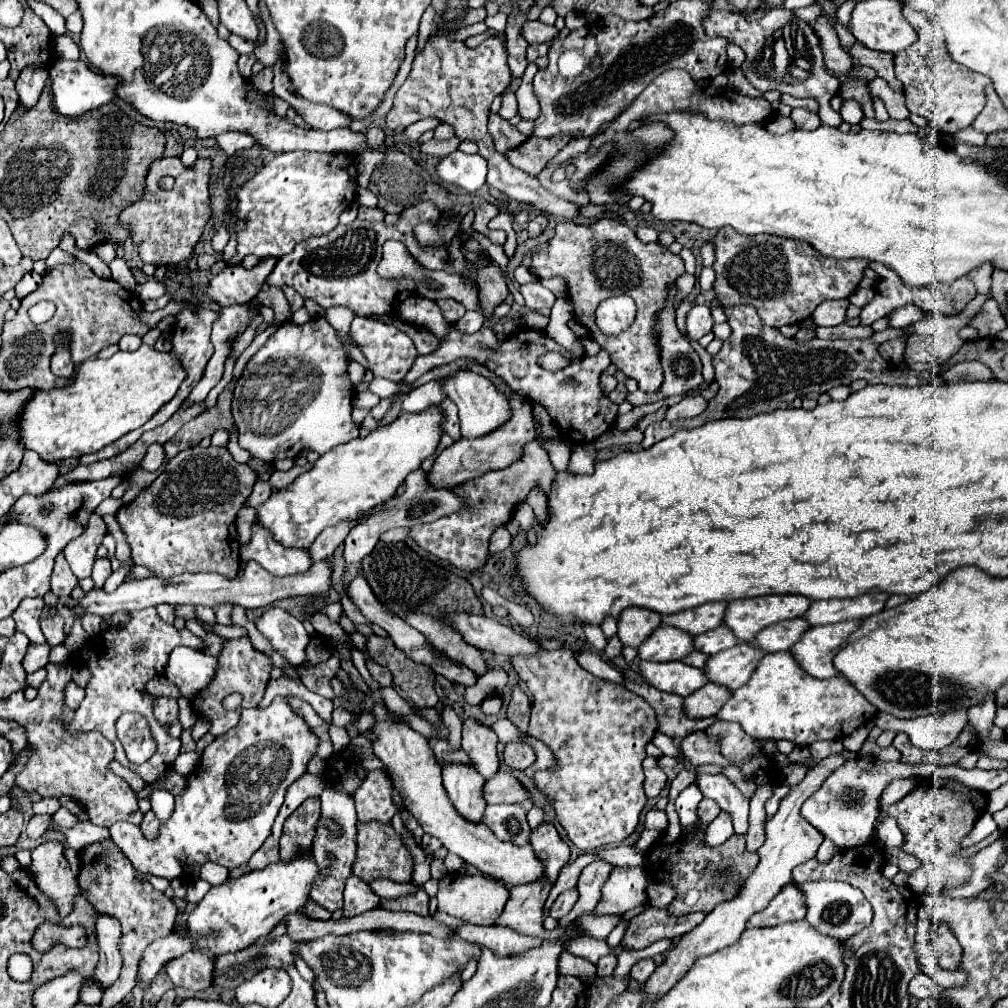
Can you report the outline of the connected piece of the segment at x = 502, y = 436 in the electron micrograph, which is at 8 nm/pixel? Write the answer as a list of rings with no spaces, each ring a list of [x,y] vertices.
[[[475,363],[465,366],[463,369],[488,376],[496,384],[496,388],[506,396],[506,400],[510,402],[512,416],[510,416],[508,422],[504,422],[500,428],[496,428],[496,432],[490,432],[488,436],[480,436],[480,438],[474,438],[474,440],[472,438],[460,438],[450,448],[446,448],[436,458],[432,470],[428,472],[428,480],[436,486],[456,486],[456,484],[462,484],[464,480],[474,480],[476,476],[484,476],[484,472],[508,468],[508,464],[514,464],[516,460],[520,460],[520,456],[524,456],[524,446],[528,442],[536,440],[532,406],[530,406],[528,400],[524,400],[524,396],[518,396],[518,392],[512,392],[508,384],[504,384],[504,380],[500,380],[495,373],[484,366]]]

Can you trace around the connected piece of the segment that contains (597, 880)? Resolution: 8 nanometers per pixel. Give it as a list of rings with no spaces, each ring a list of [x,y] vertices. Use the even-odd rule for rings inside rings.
[[[596,860],[590,862],[580,878],[578,878],[578,892],[580,892],[580,900],[576,902],[576,906],[572,908],[572,912],[568,912],[568,916],[564,916],[564,920],[558,922],[560,928],[566,928],[574,922],[576,916],[580,916],[582,912],[594,910],[596,904],[600,902],[600,888],[604,886],[604,880],[608,880],[608,872],[612,872],[612,864],[604,862],[604,860]]]

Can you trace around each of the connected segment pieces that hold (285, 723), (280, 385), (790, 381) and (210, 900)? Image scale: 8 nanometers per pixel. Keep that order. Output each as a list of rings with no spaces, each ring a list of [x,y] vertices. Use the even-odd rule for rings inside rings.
[[[276,696],[268,708],[248,708],[241,711],[240,722],[228,730],[224,736],[218,736],[210,746],[206,746],[200,766],[188,776],[188,788],[182,796],[176,798],[174,814],[168,822],[162,822],[160,834],[156,840],[146,840],[136,824],[116,822],[110,826],[110,836],[116,846],[134,862],[142,862],[152,854],[152,864],[132,864],[142,874],[162,876],[166,880],[182,878],[196,880],[200,864],[212,860],[226,868],[236,868],[246,864],[252,854],[264,844],[270,836],[274,818],[284,802],[286,788],[306,772],[306,764],[316,756],[320,738],[308,728],[302,716],[292,712],[288,696]]]
[[[312,318],[310,322],[298,326],[290,320],[282,322],[278,332],[268,338],[268,342],[250,358],[244,370],[274,370],[270,374],[246,374],[242,372],[232,398],[232,416],[240,434],[240,446],[252,456],[272,464],[282,458],[296,458],[304,448],[318,454],[326,454],[338,444],[358,438],[360,426],[354,424],[350,412],[350,402],[354,396],[352,382],[346,372],[348,356],[326,318]]]
[[[752,306],[724,308],[728,324],[732,326],[732,336],[724,342],[722,350],[712,358],[716,372],[716,382],[720,390],[710,400],[708,408],[690,420],[660,420],[646,428],[642,446],[650,448],[652,444],[668,438],[676,430],[696,428],[708,420],[720,418],[750,418],[762,412],[772,412],[778,408],[788,408],[796,396],[806,396],[808,392],[828,392],[830,388],[850,384],[858,378],[864,378],[868,384],[888,384],[888,386],[920,386],[930,382],[928,376],[916,378],[916,372],[910,376],[902,374],[894,364],[888,364],[880,354],[878,346],[896,336],[904,336],[902,330],[886,328],[884,332],[874,332],[868,340],[810,340],[794,342],[792,338],[782,336],[776,328],[764,326],[760,316]]]
[[[300,850],[288,862],[280,860],[276,864],[268,864],[264,870],[254,870],[236,880],[228,880],[228,884],[212,886],[190,914],[188,932],[200,938],[198,950],[210,950],[212,956],[242,950],[254,944],[260,936],[270,934],[284,920],[284,916],[300,912],[310,898],[310,888],[314,888],[318,880],[320,868],[314,858],[314,850]],[[222,928],[228,930],[226,938],[220,936]]]

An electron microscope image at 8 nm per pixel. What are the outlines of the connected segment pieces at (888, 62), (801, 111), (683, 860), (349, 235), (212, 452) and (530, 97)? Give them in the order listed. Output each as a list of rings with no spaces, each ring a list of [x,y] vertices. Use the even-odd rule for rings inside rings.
[[[854,44],[850,48],[850,54],[854,58],[854,64],[864,64],[864,66],[870,66],[878,72],[880,78],[884,78],[890,88],[894,90],[902,90],[902,84],[896,80],[894,76],[894,68],[892,68],[892,60],[894,56],[892,54],[884,54],[884,52],[876,52],[876,50],[870,50],[870,48],[864,48],[860,44]]]
[[[794,108],[790,118],[794,120],[796,128],[800,128],[800,130],[816,130],[822,124],[818,114],[814,114],[814,112],[806,110],[806,108]]]
[[[702,800],[698,804],[698,820],[700,828],[686,840],[678,838],[672,844],[662,844],[656,842],[648,852],[646,852],[646,872],[648,876],[652,874],[654,882],[662,884],[672,884],[676,888],[676,900],[668,904],[668,912],[672,916],[684,916],[690,912],[712,912],[716,904],[732,900],[738,896],[740,888],[744,886],[746,878],[754,872],[758,864],[758,854],[746,850],[746,840],[744,836],[730,836],[724,844],[720,846],[706,846],[704,834],[708,824],[712,822],[712,810],[716,810],[718,804],[712,800]],[[696,892],[696,900],[694,900]]]
[[[420,204],[414,208],[406,208],[400,220],[394,226],[386,226],[384,222],[362,222],[354,220],[350,224],[338,224],[332,232],[326,236],[318,236],[312,240],[302,240],[296,244],[296,248],[282,256],[272,270],[272,274],[266,278],[266,286],[294,288],[304,300],[314,300],[324,310],[332,306],[344,306],[356,312],[358,316],[394,316],[398,314],[400,304],[406,300],[406,296],[400,296],[400,292],[414,292],[414,284],[410,280],[384,280],[376,274],[376,266],[382,258],[382,244],[386,240],[400,240],[410,254],[426,268],[430,270],[442,270],[448,262],[448,250],[444,246],[434,248],[422,248],[418,240],[414,238],[414,226],[418,222],[436,222],[440,216],[438,208],[434,204]]]
[[[194,446],[178,452],[168,462],[166,472],[158,474],[134,502],[122,506],[116,514],[132,548],[134,562],[150,568],[156,578],[184,572],[220,572],[222,576],[236,576],[242,560],[234,522],[256,480],[258,474],[248,464],[238,464],[226,448],[210,446],[204,450]],[[188,464],[194,466],[196,474],[188,474]],[[204,488],[206,494],[198,494]]]
[[[529,62],[522,76],[522,86],[516,92],[516,100],[518,100],[518,114],[524,120],[536,120],[536,116],[540,114],[540,106],[538,100],[532,92],[532,81],[538,72],[538,67],[534,62]]]

